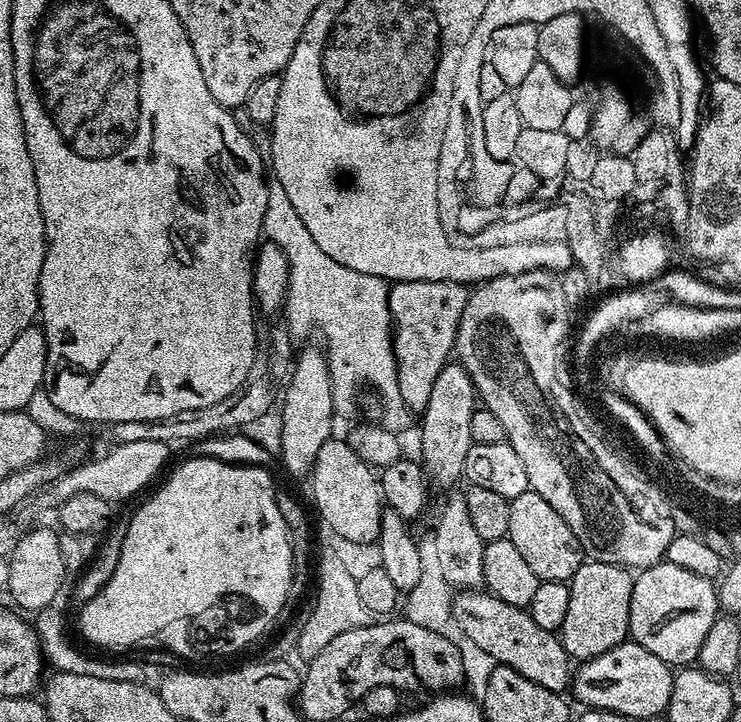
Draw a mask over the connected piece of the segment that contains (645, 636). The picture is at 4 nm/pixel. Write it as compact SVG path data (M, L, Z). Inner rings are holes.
M667 562L652 564L635 573L628 634L631 643L650 650L662 662L688 666L699 657L702 642L706 642L706 634L710 634L710 626L714 626L720 611L718 588L713 581L702 578L702 574L690 574L682 566Z

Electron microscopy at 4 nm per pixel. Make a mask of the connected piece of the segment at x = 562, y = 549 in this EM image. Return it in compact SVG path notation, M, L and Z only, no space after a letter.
M526 491L510 501L510 530L507 537L518 549L522 558L534 569L541 580L571 581L580 564L585 563L584 551L580 548L574 530L566 524L562 514L546 502L537 492Z

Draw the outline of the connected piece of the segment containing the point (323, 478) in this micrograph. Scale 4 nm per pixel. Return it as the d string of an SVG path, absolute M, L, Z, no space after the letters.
M347 439L327 440L318 450L312 463L312 500L325 520L327 531L352 542L374 544L380 538L380 523L385 510L384 498L380 494L380 481L374 468L368 465L348 445Z

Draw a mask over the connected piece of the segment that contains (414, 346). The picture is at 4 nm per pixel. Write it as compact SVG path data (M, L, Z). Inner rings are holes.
M398 280L389 287L388 305L392 315L392 349L396 355L398 390L402 394L402 402L414 414L422 413L427 403L430 402L434 380L453 355L458 322L462 318L462 310L466 310L469 293L469 289L458 282L402 282Z

